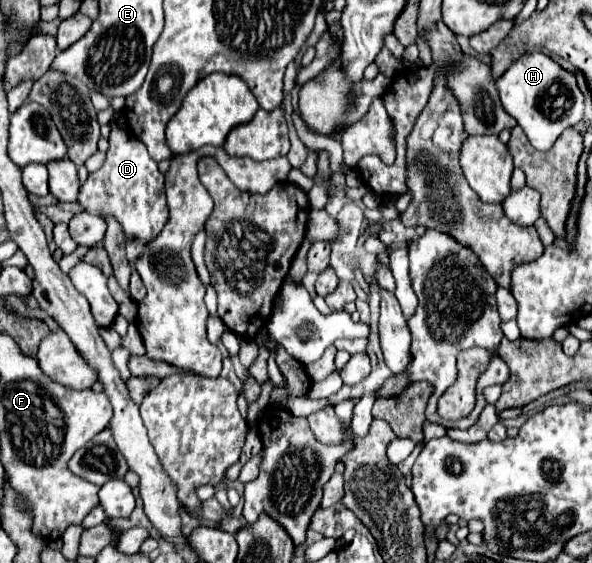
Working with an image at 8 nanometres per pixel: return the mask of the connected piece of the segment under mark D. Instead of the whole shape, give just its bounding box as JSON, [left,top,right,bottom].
[79,123,169,245]

